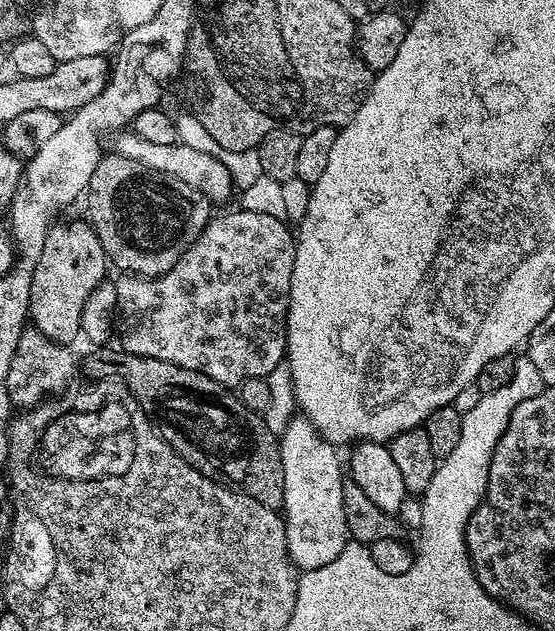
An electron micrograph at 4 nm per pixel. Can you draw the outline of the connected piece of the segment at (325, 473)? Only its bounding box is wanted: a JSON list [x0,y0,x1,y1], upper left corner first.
[280,415,348,570]

